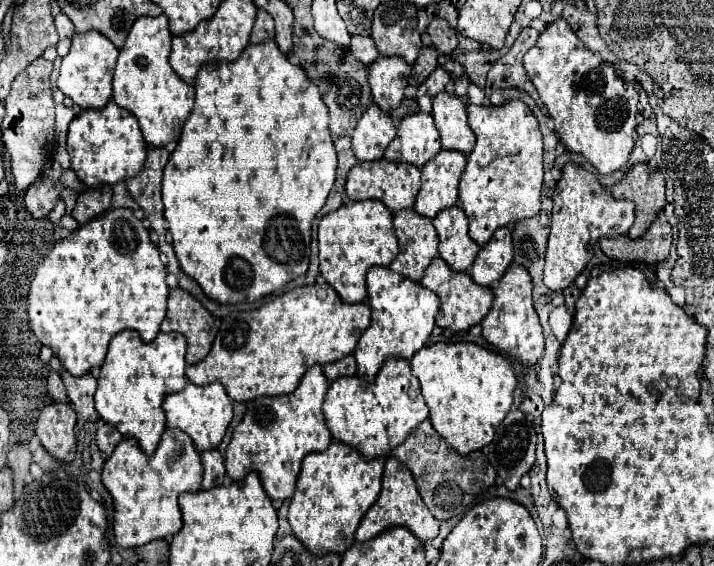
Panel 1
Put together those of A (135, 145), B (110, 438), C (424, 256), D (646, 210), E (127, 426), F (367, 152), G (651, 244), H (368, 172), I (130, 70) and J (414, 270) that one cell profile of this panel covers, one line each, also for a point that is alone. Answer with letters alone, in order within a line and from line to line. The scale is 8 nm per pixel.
A
B
C J
D
E
F
G
H
I

